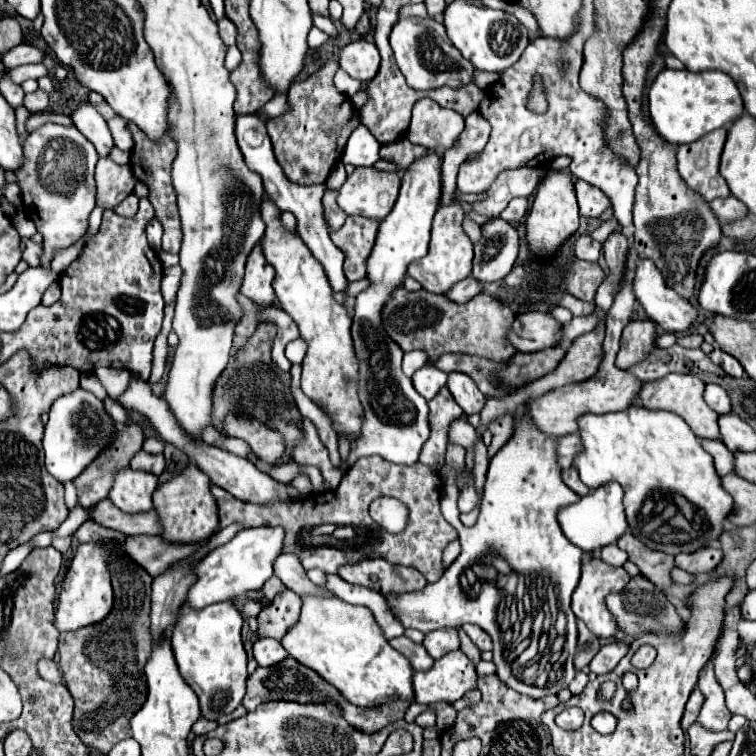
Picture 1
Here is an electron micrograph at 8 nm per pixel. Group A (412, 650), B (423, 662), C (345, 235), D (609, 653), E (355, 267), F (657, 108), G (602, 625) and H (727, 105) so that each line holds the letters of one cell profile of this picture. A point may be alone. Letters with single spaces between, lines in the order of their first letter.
A B
C E
D
F H
G

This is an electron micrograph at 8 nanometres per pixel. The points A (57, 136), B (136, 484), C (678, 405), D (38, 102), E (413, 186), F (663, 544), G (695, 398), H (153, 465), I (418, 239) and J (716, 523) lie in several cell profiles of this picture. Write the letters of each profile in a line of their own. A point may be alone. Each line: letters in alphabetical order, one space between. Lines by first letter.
A
B
C G
D
E I
F J
H

